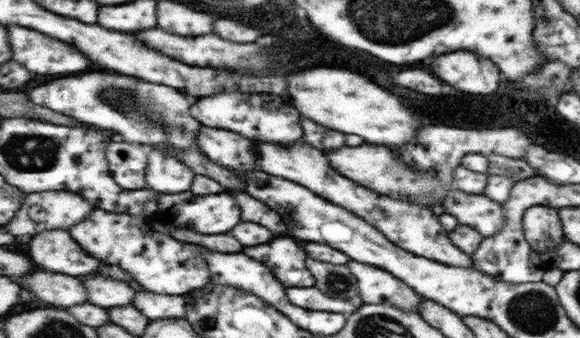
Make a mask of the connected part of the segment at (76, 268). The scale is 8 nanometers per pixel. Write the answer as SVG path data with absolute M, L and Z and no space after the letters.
M44 231L44 235L38 235L28 244L27 253L37 266L42 265L39 268L74 277L90 276L106 265L100 259L90 257L70 231Z

